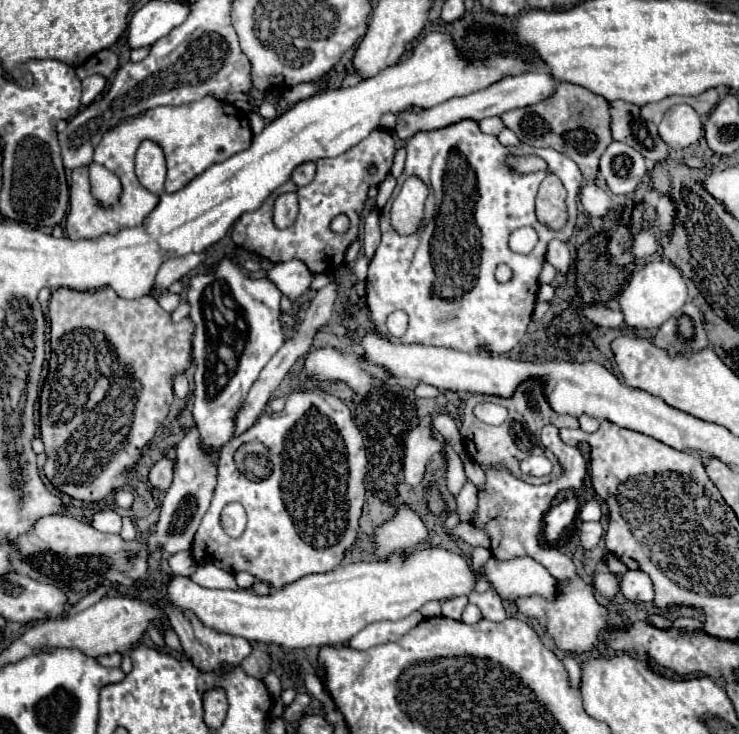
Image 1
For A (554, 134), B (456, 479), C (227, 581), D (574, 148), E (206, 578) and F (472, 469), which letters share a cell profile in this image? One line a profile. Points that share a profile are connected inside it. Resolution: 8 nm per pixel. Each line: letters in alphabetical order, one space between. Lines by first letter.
A D
B
C E
F

